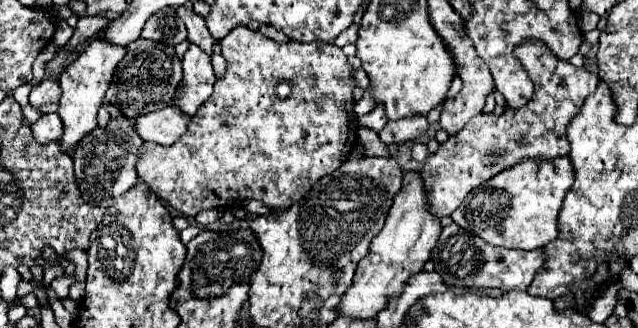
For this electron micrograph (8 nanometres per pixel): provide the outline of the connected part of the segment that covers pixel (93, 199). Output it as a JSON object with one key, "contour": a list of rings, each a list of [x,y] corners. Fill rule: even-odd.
{"contour":[[[114,116],[110,118],[108,126],[94,128],[78,148],[74,148],[74,170],[76,170],[76,184],[82,192],[82,198],[88,204],[102,206],[106,204],[108,198],[120,196],[128,192],[132,186],[138,184],[138,172],[136,172],[136,162],[138,162],[138,148],[142,148],[144,140],[138,136],[134,128],[134,120],[126,116]]]}

